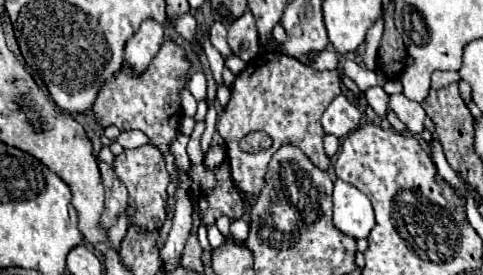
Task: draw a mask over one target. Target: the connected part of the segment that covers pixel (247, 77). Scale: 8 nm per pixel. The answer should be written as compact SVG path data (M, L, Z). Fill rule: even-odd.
M276 50L262 52L252 62L248 62L248 66L236 76L232 84L230 102L220 114L216 126L218 134L226 142L226 154L234 184L242 192L256 196L264 186L264 174L272 154L284 142L294 142L312 160L314 166L318 166L320 170L328 170L330 158L322 148L324 130L320 118L328 108L328 102L332 102L332 98L336 98L338 94L340 94L338 70L318 72L308 64L292 56L280 54ZM254 130L262 130L268 132L268 136L272 136L272 146L262 154L246 154L238 146L238 142Z

